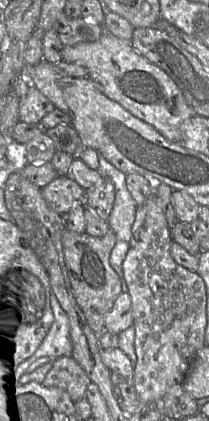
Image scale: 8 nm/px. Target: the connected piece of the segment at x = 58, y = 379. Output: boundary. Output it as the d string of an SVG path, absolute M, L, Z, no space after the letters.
M61 357L54 361L42 384L57 387L65 391L73 402L86 397L91 383L84 370L71 357Z

